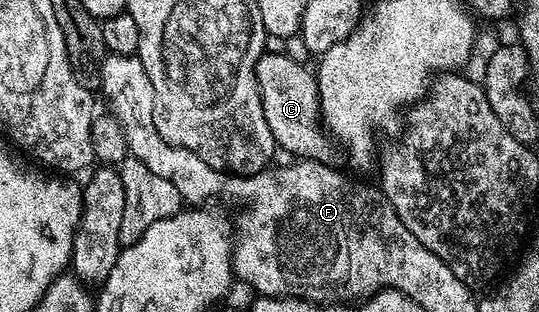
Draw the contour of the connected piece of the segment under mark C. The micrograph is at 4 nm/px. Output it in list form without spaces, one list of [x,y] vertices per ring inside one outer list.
[[[271,53],[263,54],[257,61],[255,76],[259,82],[265,121],[269,121],[269,133],[273,133],[276,144],[282,150],[284,147],[291,157],[326,160],[331,151],[331,143],[327,140],[328,132],[323,127],[324,132],[319,128],[321,112],[316,76],[312,72],[310,75],[297,60]]]

